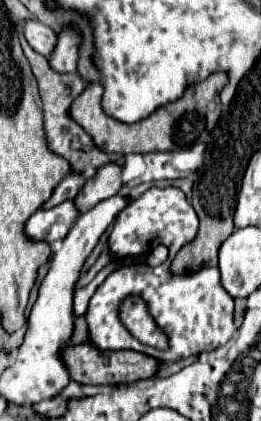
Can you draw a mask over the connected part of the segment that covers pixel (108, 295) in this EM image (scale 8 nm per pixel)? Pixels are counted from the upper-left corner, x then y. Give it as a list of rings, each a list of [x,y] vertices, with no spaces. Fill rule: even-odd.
[[[168,260],[156,268],[150,268],[146,264],[122,266],[120,270],[112,272],[104,280],[102,286],[98,286],[96,294],[90,300],[88,314],[86,314],[92,346],[100,350],[136,350],[136,352],[154,356],[160,362],[174,362],[190,354],[200,354],[200,352],[224,346],[232,338],[232,334],[236,332],[234,298],[228,296],[228,292],[220,284],[220,270],[204,268],[204,270],[186,274],[186,276],[172,276],[168,274],[168,266],[170,266]],[[128,296],[142,298],[146,302],[146,308],[150,310],[150,316],[154,318],[156,326],[168,336],[166,350],[150,348],[142,344],[128,332],[128,328],[124,328],[120,320],[120,304]],[[182,316],[186,316],[186,320],[180,320]],[[196,324],[204,324],[204,338],[196,338],[194,334]]]

